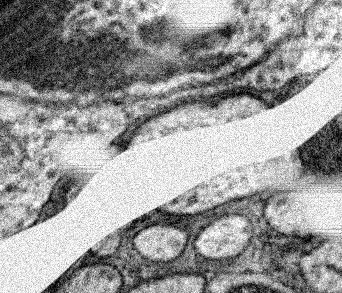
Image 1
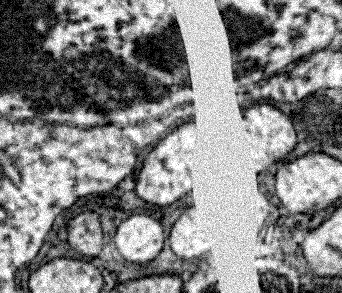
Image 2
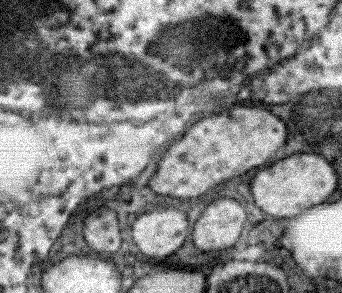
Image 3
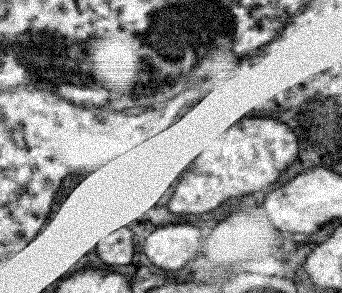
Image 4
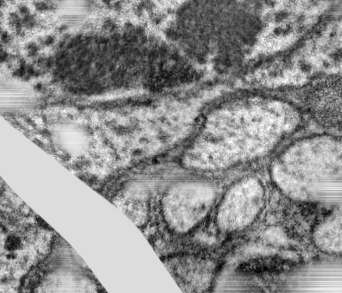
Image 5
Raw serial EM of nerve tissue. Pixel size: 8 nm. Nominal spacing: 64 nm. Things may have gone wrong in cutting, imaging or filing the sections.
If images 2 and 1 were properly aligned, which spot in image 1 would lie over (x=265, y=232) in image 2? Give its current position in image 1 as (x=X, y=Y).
(x=253, y=249)

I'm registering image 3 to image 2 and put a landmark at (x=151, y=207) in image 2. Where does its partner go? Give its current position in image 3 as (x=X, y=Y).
(x=168, y=203)

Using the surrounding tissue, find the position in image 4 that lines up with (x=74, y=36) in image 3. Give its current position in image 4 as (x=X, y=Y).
(x=58, y=15)

